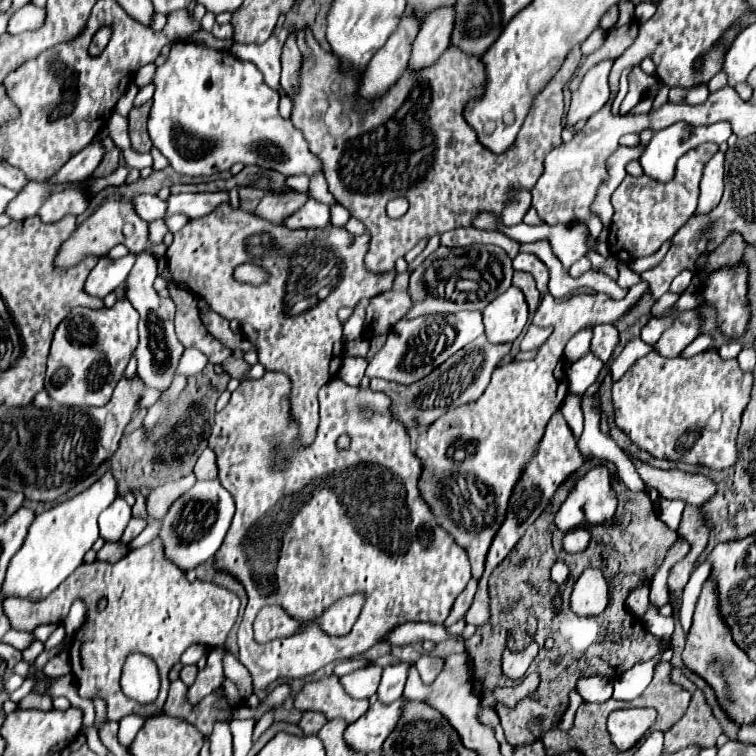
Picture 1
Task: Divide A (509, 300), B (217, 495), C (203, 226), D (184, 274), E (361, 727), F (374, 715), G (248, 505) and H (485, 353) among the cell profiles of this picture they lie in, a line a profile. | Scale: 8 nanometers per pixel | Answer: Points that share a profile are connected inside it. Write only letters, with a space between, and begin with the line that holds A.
A
B
C D
E F
G
H

